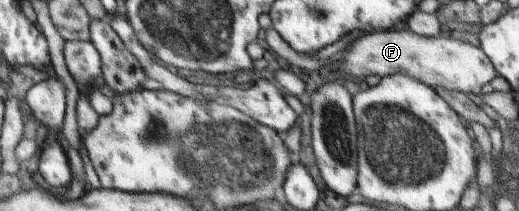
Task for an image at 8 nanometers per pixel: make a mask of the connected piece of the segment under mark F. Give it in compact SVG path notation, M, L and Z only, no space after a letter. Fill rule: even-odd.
M409 29L363 33L343 55L341 61L343 65L339 71L350 75L350 79L365 80L369 75L382 78L402 73L432 88L443 87L449 91L478 95L481 94L481 87L499 74L480 45L463 43L449 37L425 37Z

